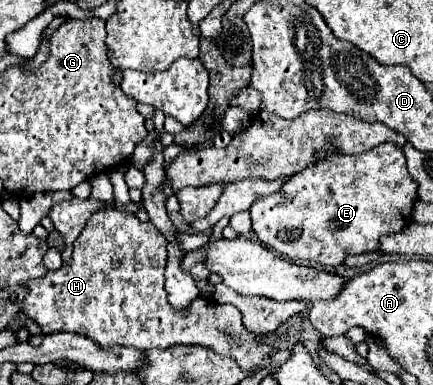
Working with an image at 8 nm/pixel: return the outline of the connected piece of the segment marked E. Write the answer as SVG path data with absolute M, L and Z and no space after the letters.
M388 142L364 154L328 156L292 176L276 194L250 208L258 242L290 260L340 266L350 254L372 252L380 234L400 232L412 222L416 182L408 176L406 156Z

